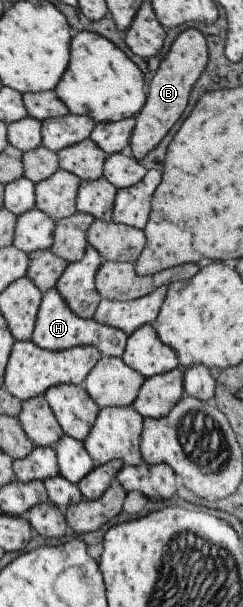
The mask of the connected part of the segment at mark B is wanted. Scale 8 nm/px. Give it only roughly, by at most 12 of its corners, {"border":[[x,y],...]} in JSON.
{"border":[[188,27],[148,82],[129,145],[136,160],[176,126],[208,61]]}

